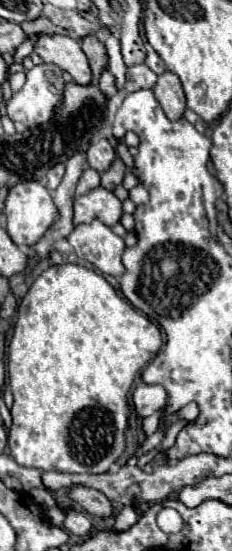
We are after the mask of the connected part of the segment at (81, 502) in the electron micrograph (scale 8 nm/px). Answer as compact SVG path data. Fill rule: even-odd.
M73 487L69 497L83 511L87 511L87 513L91 513L95 517L107 519L107 517L113 515L113 505L101 491L95 491L95 489L89 489L89 487Z

